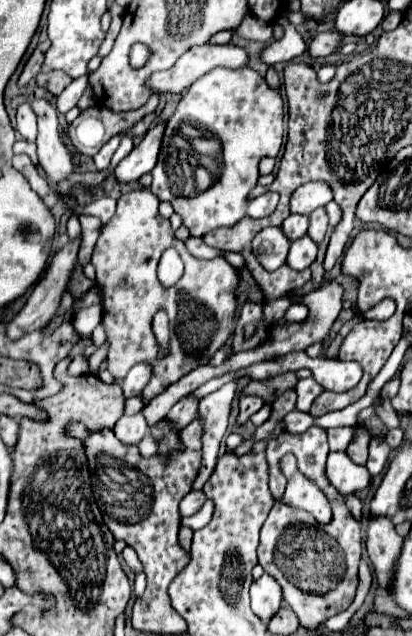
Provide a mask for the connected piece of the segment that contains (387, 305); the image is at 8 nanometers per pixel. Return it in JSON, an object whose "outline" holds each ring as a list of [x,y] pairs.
{"outline":[[[383,299],[381,303],[377,303],[373,309],[369,309],[367,313],[361,313],[364,320],[385,321],[395,313],[395,303],[391,299]]]}

